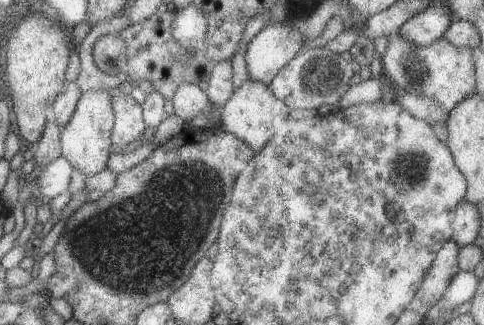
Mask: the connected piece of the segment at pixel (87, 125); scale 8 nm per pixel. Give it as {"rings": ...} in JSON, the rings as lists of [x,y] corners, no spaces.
{"rings":[[[93,89],[82,92],[69,122],[60,130],[60,156],[68,160],[73,169],[85,176],[97,174],[104,169],[109,156],[114,112],[108,90]]]}

